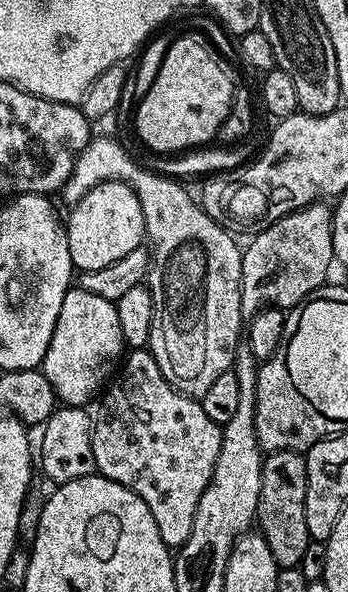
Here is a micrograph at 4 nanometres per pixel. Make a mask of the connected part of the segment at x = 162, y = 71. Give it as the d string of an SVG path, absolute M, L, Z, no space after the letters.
M178 37L167 47L134 113L134 129L150 151L158 155L177 155L209 146L228 115L234 86L200 38Z

